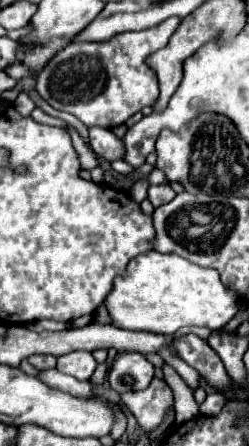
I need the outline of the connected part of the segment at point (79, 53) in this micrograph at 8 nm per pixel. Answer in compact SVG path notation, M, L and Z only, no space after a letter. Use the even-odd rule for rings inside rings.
M168 18L154 28L140 32L122 32L106 42L70 44L60 50L40 70L36 78L38 94L56 110L74 114L80 122L100 128L116 128L144 106L154 106L158 100L156 72L146 64L146 58L164 48L178 28L180 18Z

